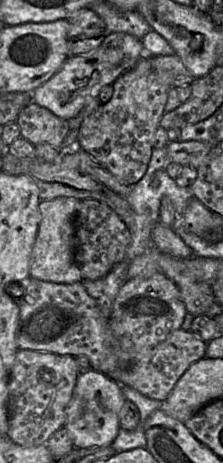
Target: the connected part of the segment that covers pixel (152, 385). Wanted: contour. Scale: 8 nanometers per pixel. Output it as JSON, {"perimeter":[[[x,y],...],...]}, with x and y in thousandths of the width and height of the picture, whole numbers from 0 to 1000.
{"perimeter":[[[135,598],[85,663],[72,719],[85,756],[386,769],[413,797],[691,864],[735,868],[834,799],[919,771],[928,739],[816,711],[780,715],[664,765],[556,756],[489,706],[489,689],[457,678],[430,648],[395,637],[368,609],[260,613]]]}

